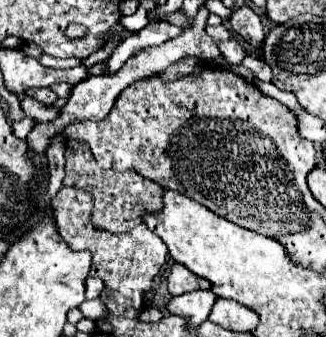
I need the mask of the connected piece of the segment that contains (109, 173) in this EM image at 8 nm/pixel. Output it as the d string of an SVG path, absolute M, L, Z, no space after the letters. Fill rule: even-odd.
M67 139L64 157L66 157L66 163L64 163L66 175L62 179L62 185L84 189L94 197L94 209L92 209L90 221L96 229L102 229L108 233L124 233L124 231L130 231L132 227L144 223L146 213L162 211L164 189L158 183L154 183L134 171L100 169L98 163L94 163L90 147L85 142Z

